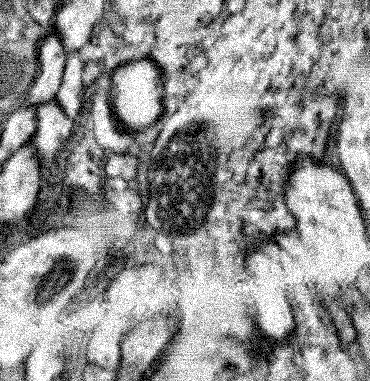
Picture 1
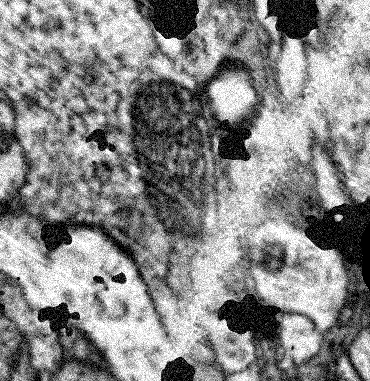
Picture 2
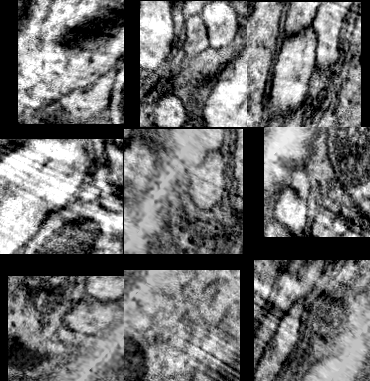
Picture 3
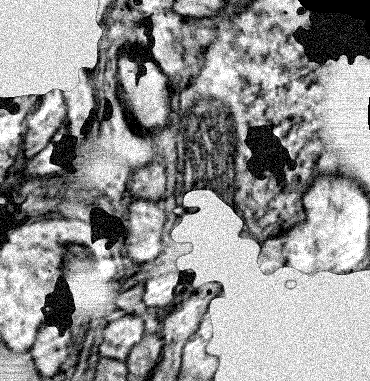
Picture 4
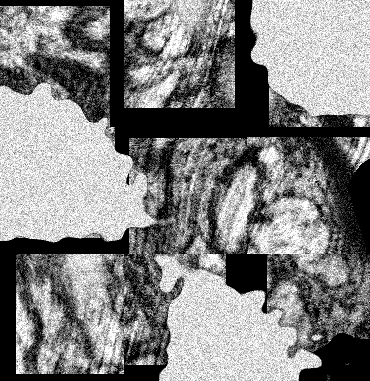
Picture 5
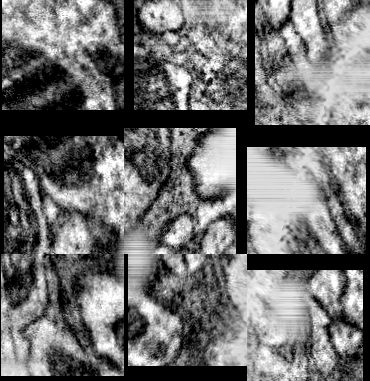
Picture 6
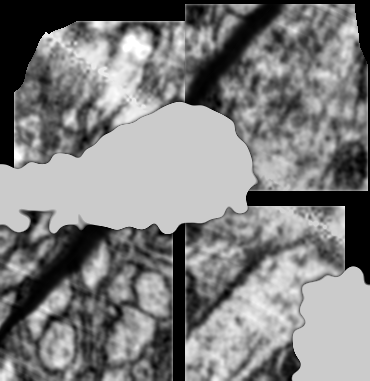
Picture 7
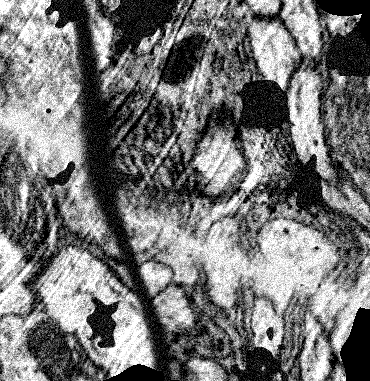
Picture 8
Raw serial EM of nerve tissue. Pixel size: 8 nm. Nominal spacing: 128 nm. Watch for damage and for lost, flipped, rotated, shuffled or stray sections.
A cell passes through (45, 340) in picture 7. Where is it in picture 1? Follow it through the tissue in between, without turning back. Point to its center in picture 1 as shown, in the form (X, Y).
(45, 366)

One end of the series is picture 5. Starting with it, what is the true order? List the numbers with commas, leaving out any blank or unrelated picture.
5, 6, 3, 8, 7, 2, 4, 1

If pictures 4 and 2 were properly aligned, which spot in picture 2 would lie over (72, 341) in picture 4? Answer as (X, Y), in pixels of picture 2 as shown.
(286, 344)

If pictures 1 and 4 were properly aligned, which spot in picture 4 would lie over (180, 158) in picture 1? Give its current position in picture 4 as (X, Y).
(196, 153)

